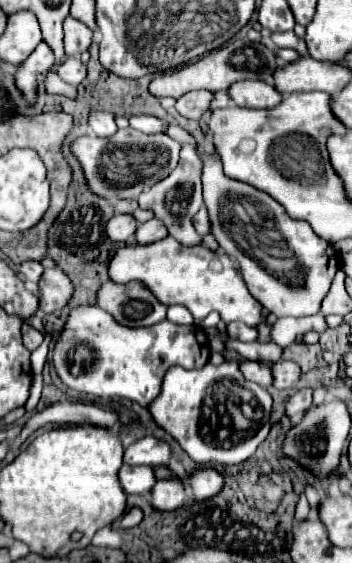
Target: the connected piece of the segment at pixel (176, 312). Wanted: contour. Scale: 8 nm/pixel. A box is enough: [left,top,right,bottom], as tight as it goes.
[168,306,190,324]

